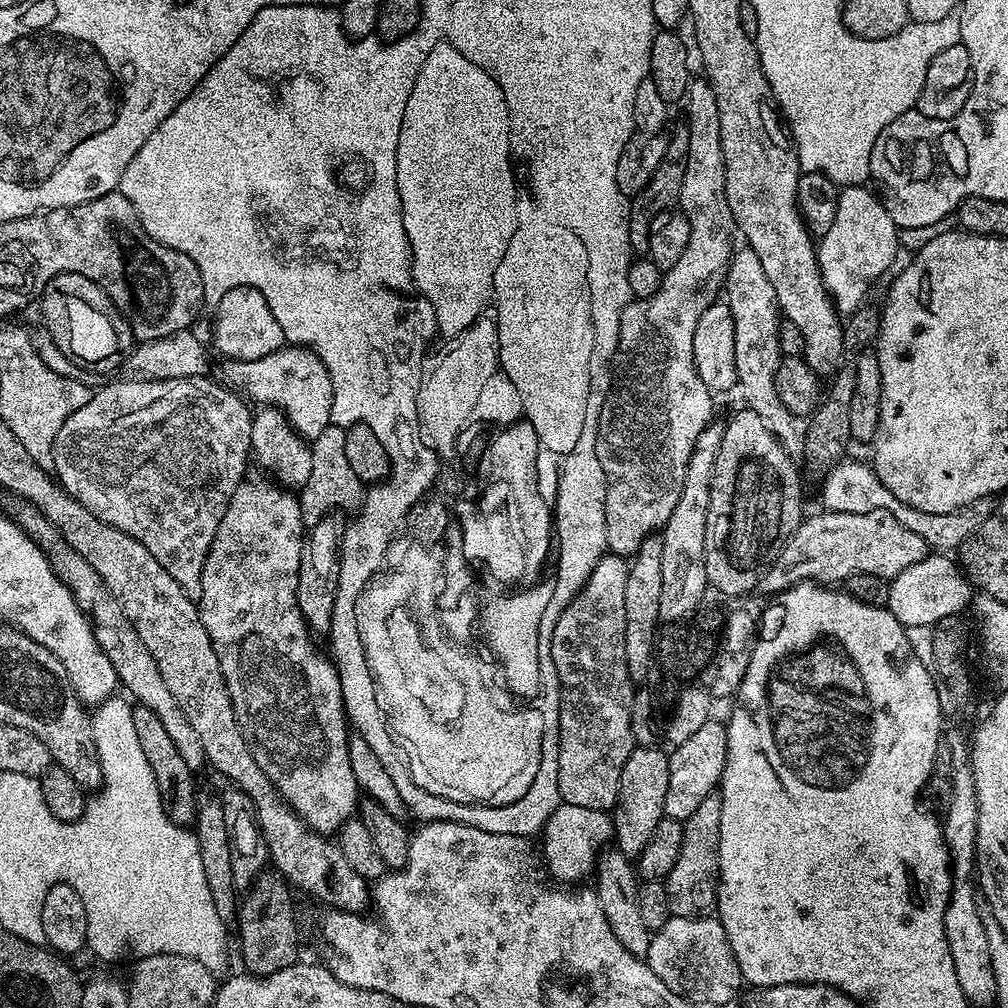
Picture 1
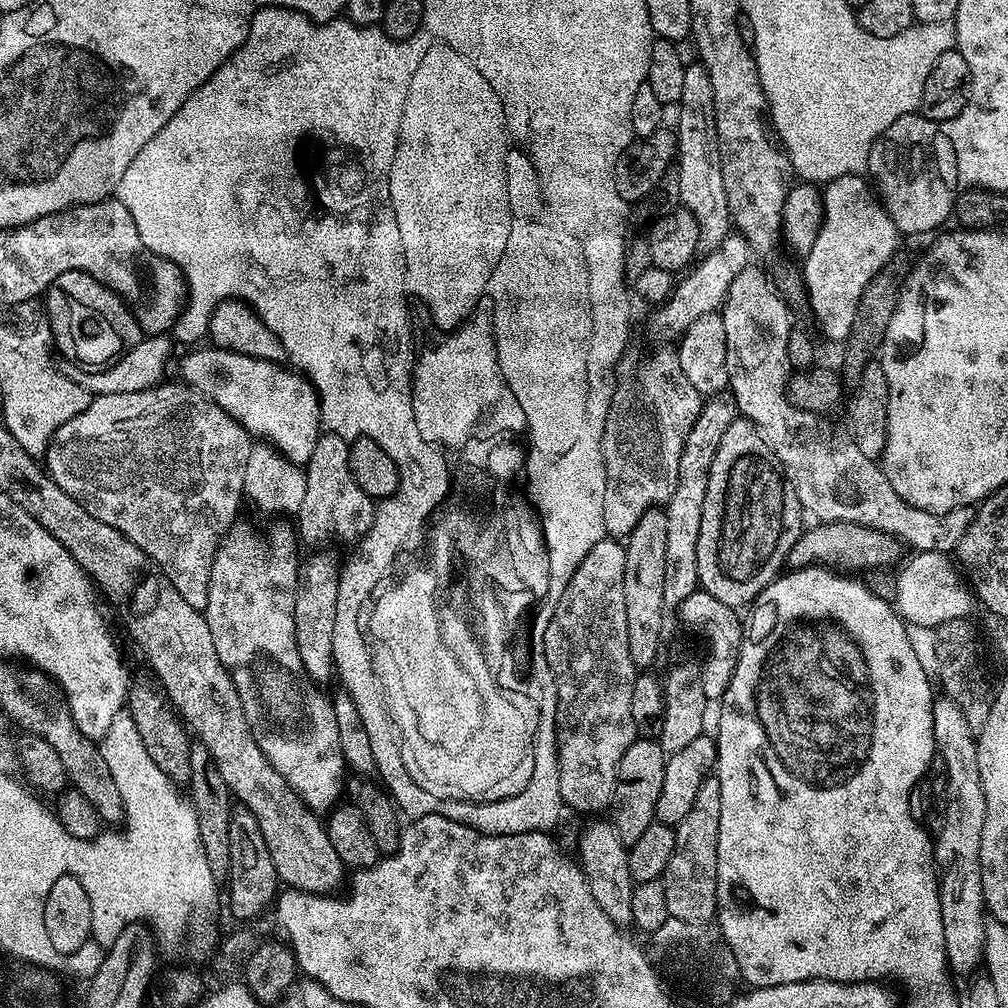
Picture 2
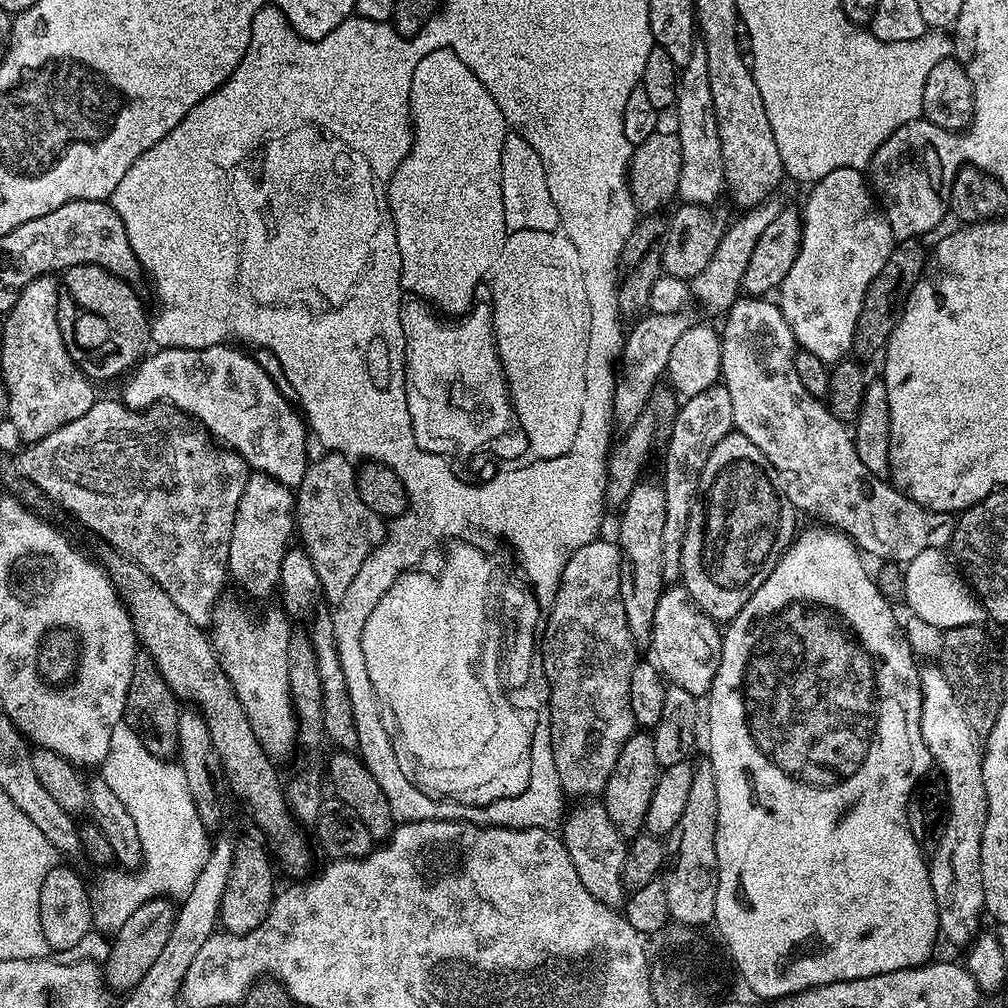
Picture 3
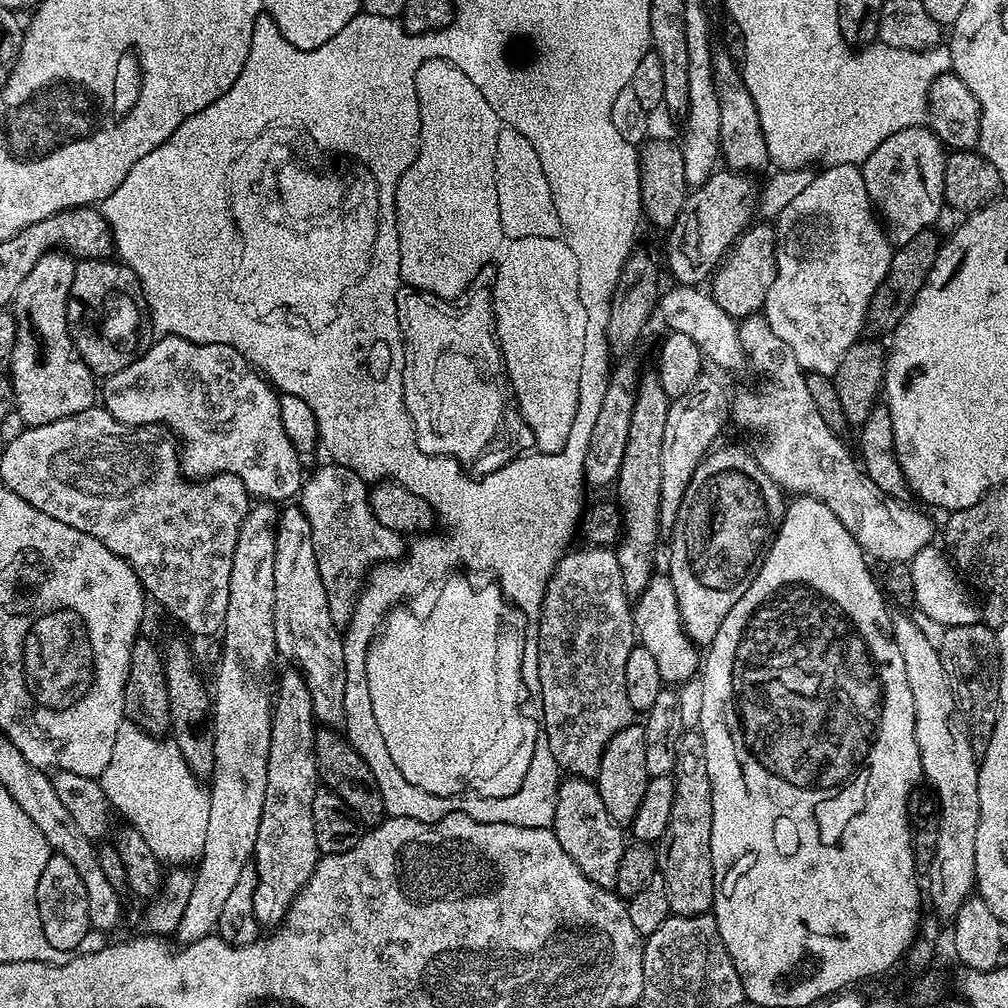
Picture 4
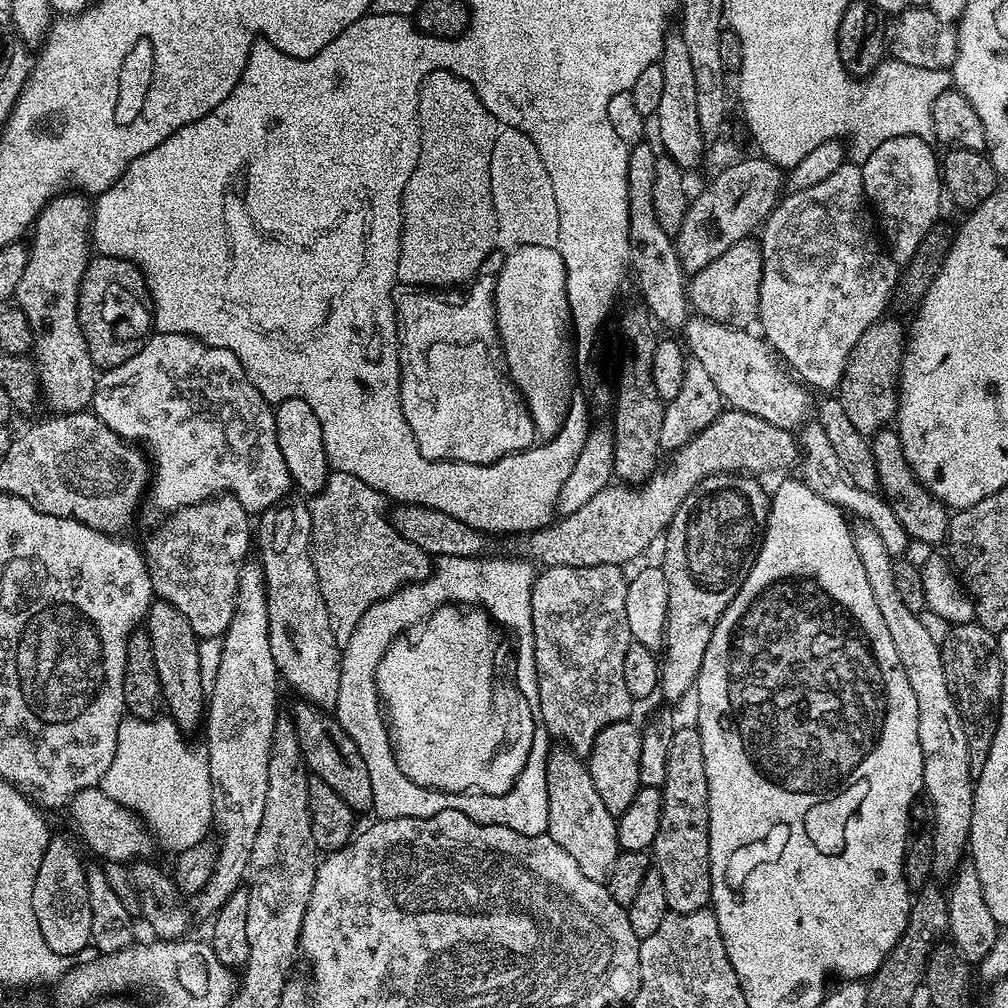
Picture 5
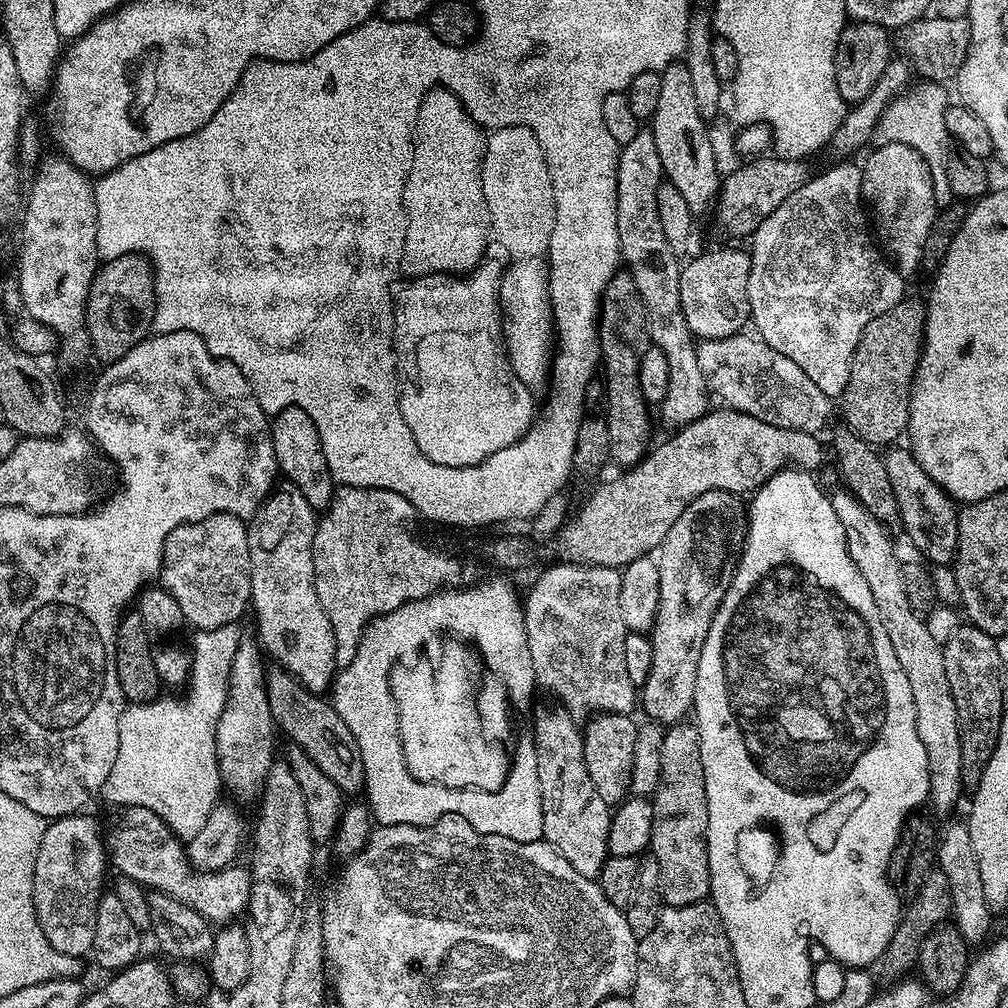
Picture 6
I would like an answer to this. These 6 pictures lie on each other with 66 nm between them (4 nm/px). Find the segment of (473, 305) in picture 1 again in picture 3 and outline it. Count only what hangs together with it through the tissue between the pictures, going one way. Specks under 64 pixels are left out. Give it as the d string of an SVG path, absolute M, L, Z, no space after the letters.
M449 48L429 49L422 60L418 62L414 70L414 78L410 82L410 110L412 111L412 149L402 158L402 162L394 170L394 174L388 183L388 205L394 217L394 230L399 238L398 250L400 251L400 286L405 293L413 296L420 296L433 308L452 318L460 318L472 308L476 291L480 283L485 283L486 277L495 269L497 260L500 259L500 252L504 249L504 242L509 235L502 206L502 182L500 181L500 159L502 158L502 146L504 139L510 135L508 119L498 110L498 102L478 82L474 70L468 66Z

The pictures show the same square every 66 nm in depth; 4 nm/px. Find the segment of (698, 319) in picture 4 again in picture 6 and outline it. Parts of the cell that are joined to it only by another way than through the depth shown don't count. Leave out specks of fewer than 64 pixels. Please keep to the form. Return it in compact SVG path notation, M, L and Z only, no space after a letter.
M746 332L727 336L723 340L700 340L696 345L698 366L706 378L709 389L724 400L727 407L750 414L778 429L802 430L812 435L822 432L830 418L831 399L790 358L778 353L761 338Z

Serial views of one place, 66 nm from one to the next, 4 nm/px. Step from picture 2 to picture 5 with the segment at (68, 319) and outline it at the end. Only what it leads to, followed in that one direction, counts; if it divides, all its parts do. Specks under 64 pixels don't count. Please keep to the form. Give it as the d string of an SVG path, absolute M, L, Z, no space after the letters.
M93 255L86 266L86 274L82 274L82 286L78 290L78 322L82 334L86 338L86 346L90 350L90 358L97 369L107 370L114 366L122 366L148 340L154 332L154 313L152 310L152 295L148 293L148 284L144 273L131 260L123 260L117 256Z

